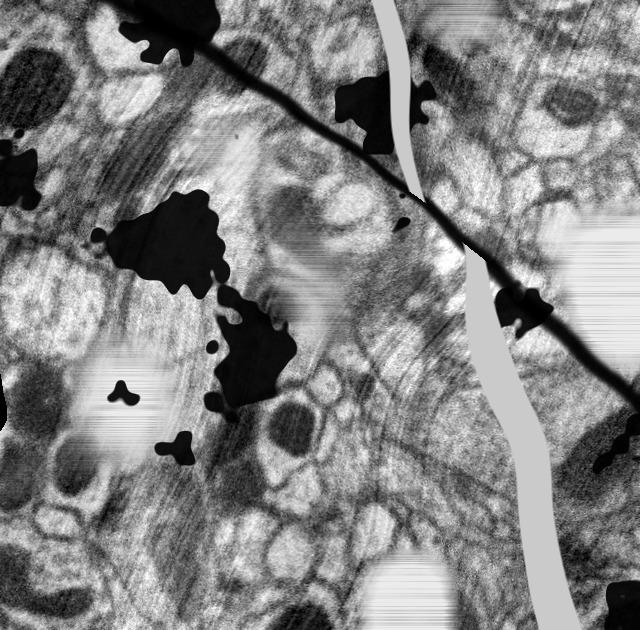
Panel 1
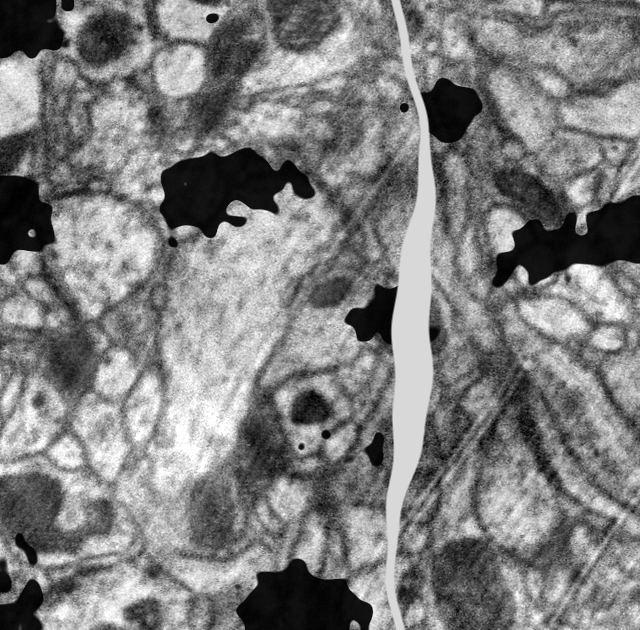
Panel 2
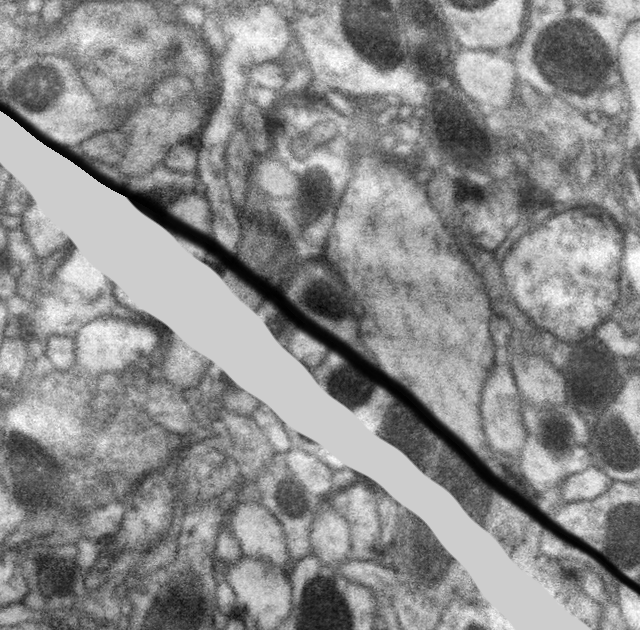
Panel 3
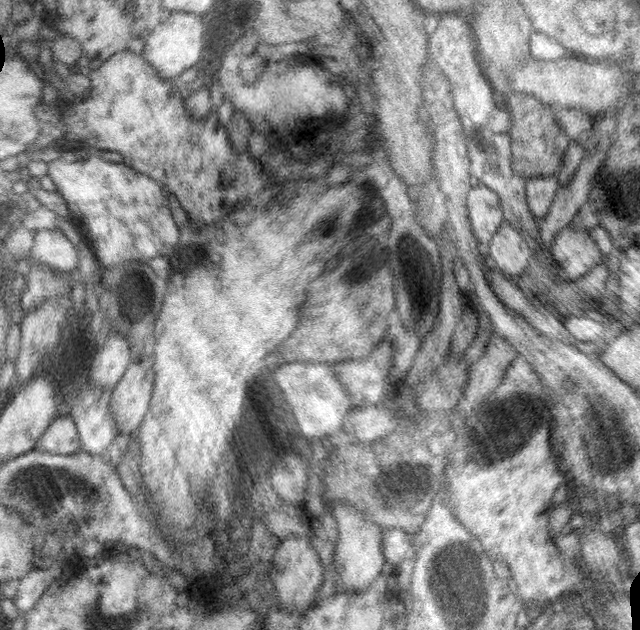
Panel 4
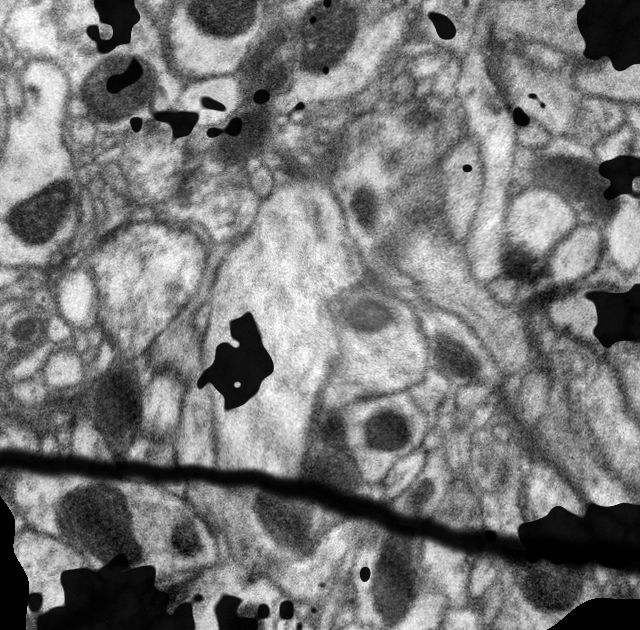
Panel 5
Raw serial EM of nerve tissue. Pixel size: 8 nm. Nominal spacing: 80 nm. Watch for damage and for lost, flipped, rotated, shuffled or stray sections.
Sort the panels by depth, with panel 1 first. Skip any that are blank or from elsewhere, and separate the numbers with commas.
1, 3, 5, 2, 4

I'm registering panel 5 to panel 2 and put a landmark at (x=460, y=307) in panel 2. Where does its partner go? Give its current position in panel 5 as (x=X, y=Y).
(x=479, y=322)

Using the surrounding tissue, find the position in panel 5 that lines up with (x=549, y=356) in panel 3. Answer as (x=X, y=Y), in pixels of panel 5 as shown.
(x=156, y=362)

